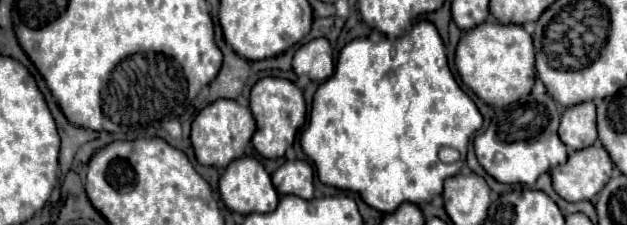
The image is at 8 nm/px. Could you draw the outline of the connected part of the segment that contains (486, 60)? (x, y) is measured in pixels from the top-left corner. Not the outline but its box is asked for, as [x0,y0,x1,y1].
[454,23,536,107]

